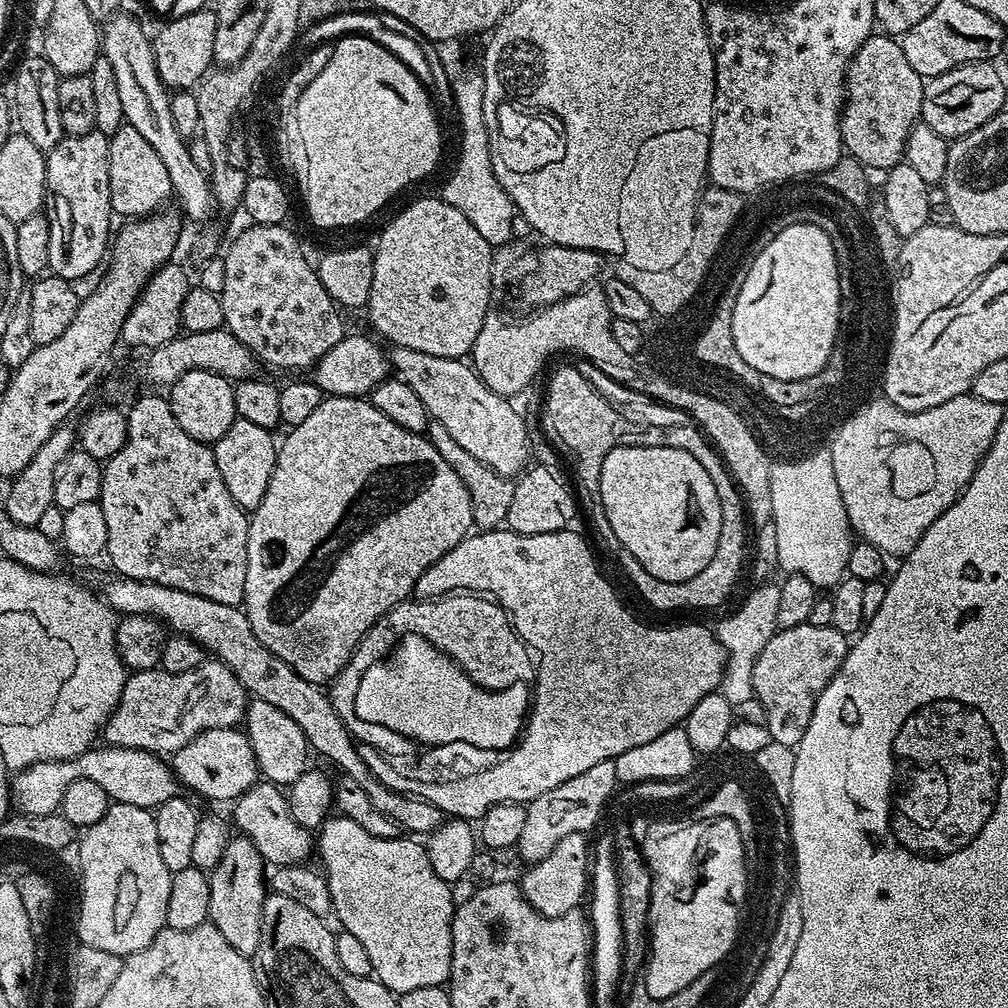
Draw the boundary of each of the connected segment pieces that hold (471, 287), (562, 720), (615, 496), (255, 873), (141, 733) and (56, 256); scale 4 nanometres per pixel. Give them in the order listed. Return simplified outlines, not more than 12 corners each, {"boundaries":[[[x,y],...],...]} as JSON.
{"boundaries":[[[444,199],[374,245],[368,320],[389,345],[471,353],[493,245]],[[480,530],[415,599],[487,594],[534,653],[527,806],[683,725],[711,627],[647,628],[573,530]],[[615,448],[600,485],[615,543],[654,578],[714,558],[722,510],[681,448]],[[233,835],[211,869],[208,920],[255,957],[266,861]],[[205,659],[132,672],[105,745],[174,754],[237,727],[248,691]],[[108,137],[45,155],[51,275],[79,282],[110,248]]]}

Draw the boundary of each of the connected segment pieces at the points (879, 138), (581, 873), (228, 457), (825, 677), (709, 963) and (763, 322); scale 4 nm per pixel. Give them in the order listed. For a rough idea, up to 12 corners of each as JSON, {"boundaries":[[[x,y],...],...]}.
{"boundaries":[[[887,34],[852,53],[840,133],[859,164],[904,160],[925,77]],[[566,834],[518,880],[544,916],[581,907],[590,840]],[[237,419],[212,453],[230,498],[255,510],[276,465],[273,433]],[[779,629],[754,662],[769,737],[795,748],[849,637]],[[716,819],[704,884],[648,915],[642,979],[670,998],[723,965],[749,899],[742,834]],[[787,227],[731,301],[734,346],[782,382],[841,327],[825,230]]]}

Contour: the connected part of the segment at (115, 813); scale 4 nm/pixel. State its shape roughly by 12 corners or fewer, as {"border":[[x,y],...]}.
{"border":[[147,808],[83,829],[80,943],[126,957],[166,926]]}

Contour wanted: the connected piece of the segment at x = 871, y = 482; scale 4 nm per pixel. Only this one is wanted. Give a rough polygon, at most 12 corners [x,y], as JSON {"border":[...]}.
{"border":[[1005,405],[864,406],[830,441],[863,543],[907,556]]}

